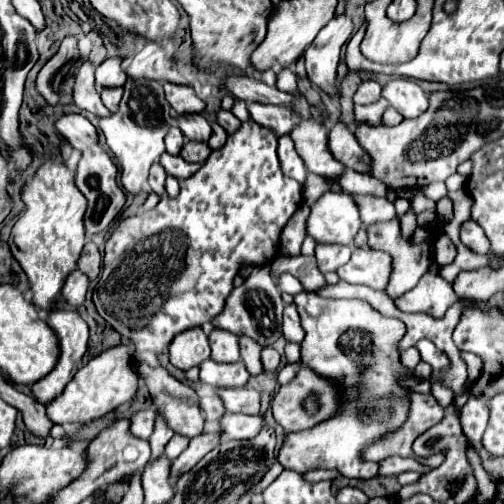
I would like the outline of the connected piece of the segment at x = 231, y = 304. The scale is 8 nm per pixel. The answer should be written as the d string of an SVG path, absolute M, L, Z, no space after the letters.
M256 266L246 282L232 290L224 310L214 318L210 328L224 328L238 336L248 336L260 346L272 346L282 336L282 310L284 304L274 278L270 276L270 266Z

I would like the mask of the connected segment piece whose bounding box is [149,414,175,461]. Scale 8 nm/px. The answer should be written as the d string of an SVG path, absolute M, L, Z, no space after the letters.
M158 414L155 420L152 436L149 438L151 446L150 461L158 459L162 456L165 445L174 436L175 432L171 430L165 423L163 417Z

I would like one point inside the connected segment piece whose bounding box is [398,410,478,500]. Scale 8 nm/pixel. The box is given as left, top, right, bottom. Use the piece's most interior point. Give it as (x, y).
(452, 444)

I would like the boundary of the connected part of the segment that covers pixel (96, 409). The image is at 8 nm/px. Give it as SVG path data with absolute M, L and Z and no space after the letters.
M114 346L96 358L92 358L86 366L82 366L76 376L68 382L68 386L62 390L56 400L46 404L48 418L54 424L66 424L66 422L76 422L76 424L86 424L96 418L106 416L114 408L134 400L136 390L138 390L138 374L132 366L132 358L128 352L128 346Z

